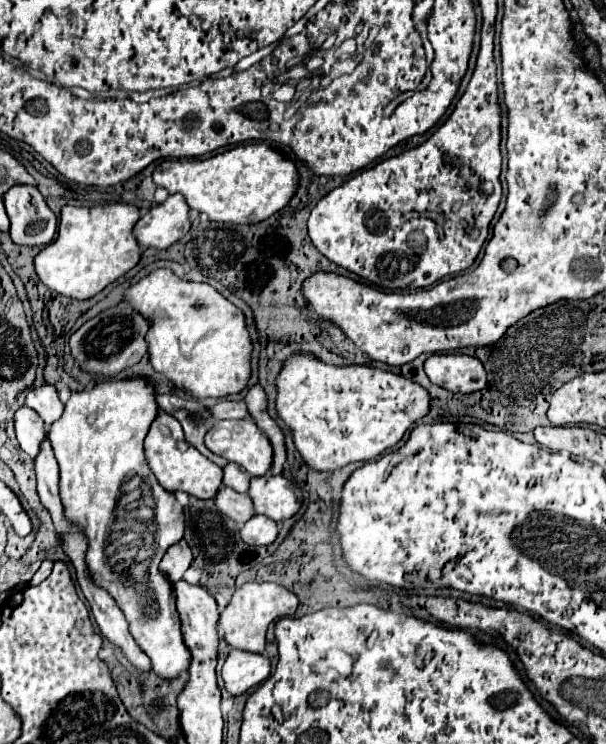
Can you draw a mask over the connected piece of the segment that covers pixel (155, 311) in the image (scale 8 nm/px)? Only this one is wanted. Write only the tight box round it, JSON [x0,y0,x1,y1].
[124,269,252,399]

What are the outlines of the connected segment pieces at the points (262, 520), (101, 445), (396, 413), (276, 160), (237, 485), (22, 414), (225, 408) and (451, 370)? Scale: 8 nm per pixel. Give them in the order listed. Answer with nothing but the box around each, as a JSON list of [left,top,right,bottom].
[[240,515,278,545],[50,381,192,679],[274,351,430,471],[152,143,298,223],[222,463,250,493],[14,407,46,457],[210,401,248,419],[424,353,486,393]]

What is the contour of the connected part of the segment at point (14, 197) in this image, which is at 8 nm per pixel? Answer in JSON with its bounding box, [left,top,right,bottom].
[4,185,56,245]

